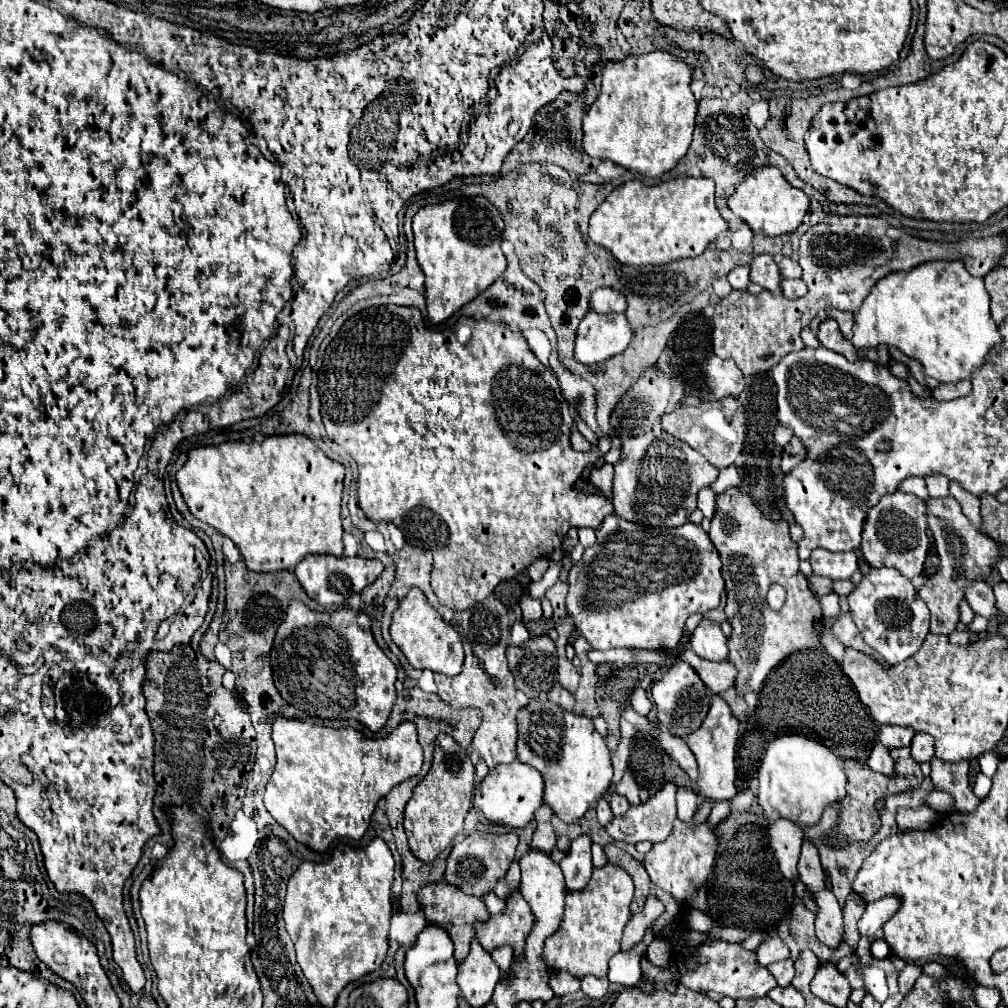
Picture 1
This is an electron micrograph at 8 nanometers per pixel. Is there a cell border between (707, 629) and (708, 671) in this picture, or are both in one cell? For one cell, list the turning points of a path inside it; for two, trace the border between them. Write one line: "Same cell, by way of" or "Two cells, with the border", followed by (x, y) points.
Two cells, with the border (687, 645), (693, 648), (693, 653), (696, 653), (699, 657), (705, 658), (706, 660), (721, 662), (728, 659)

